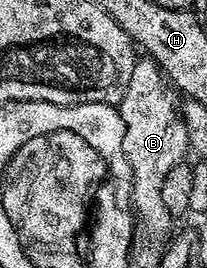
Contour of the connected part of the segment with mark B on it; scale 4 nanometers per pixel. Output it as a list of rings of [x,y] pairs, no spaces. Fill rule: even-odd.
[[[148,56],[138,57],[137,63],[133,66],[131,80],[125,89],[125,95],[119,107],[121,119],[123,120],[123,152],[127,156],[127,164],[131,164],[131,196],[133,197],[133,208],[135,211],[135,222],[145,234],[165,234],[170,233],[169,225],[175,222],[175,215],[167,212],[163,204],[163,179],[167,172],[175,168],[175,164],[186,161],[190,153],[189,133],[185,117],[180,112],[178,95],[172,85],[161,73],[161,67]]]

